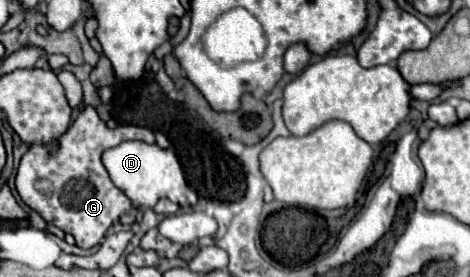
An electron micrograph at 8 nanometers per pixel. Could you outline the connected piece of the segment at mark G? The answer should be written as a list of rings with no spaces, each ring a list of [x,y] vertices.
[[[62,71],[58,73],[58,79],[64,87],[68,103],[80,109],[80,113],[72,121],[68,131],[58,139],[50,155],[48,145],[32,145],[26,151],[18,167],[16,189],[22,201],[30,209],[38,211],[44,221],[54,223],[64,233],[70,233],[76,239],[78,247],[92,249],[102,241],[108,227],[132,207],[132,201],[128,201],[126,193],[122,189],[116,189],[116,185],[108,177],[108,171],[102,165],[102,153],[110,147],[120,145],[122,141],[138,139],[144,143],[156,143],[156,137],[154,131],[136,125],[120,125],[116,129],[110,129],[98,117],[92,105],[82,105],[82,87],[72,73]]]

